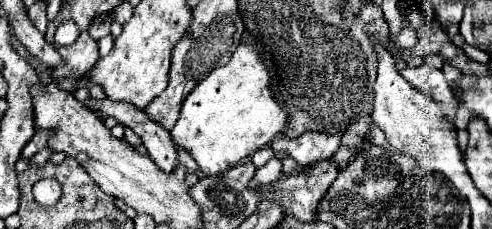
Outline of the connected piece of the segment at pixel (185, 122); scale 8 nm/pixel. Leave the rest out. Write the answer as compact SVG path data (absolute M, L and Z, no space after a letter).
M239 44L229 64L215 68L185 98L179 120L171 130L171 138L177 146L185 148L191 154L191 158L197 162L199 170L205 176L217 176L227 172L247 156L253 156L257 150L261 150L269 142L273 142L273 138L285 130L285 124L287 124L287 112L275 102L269 90L269 72L265 64L259 60L257 52L249 44Z

